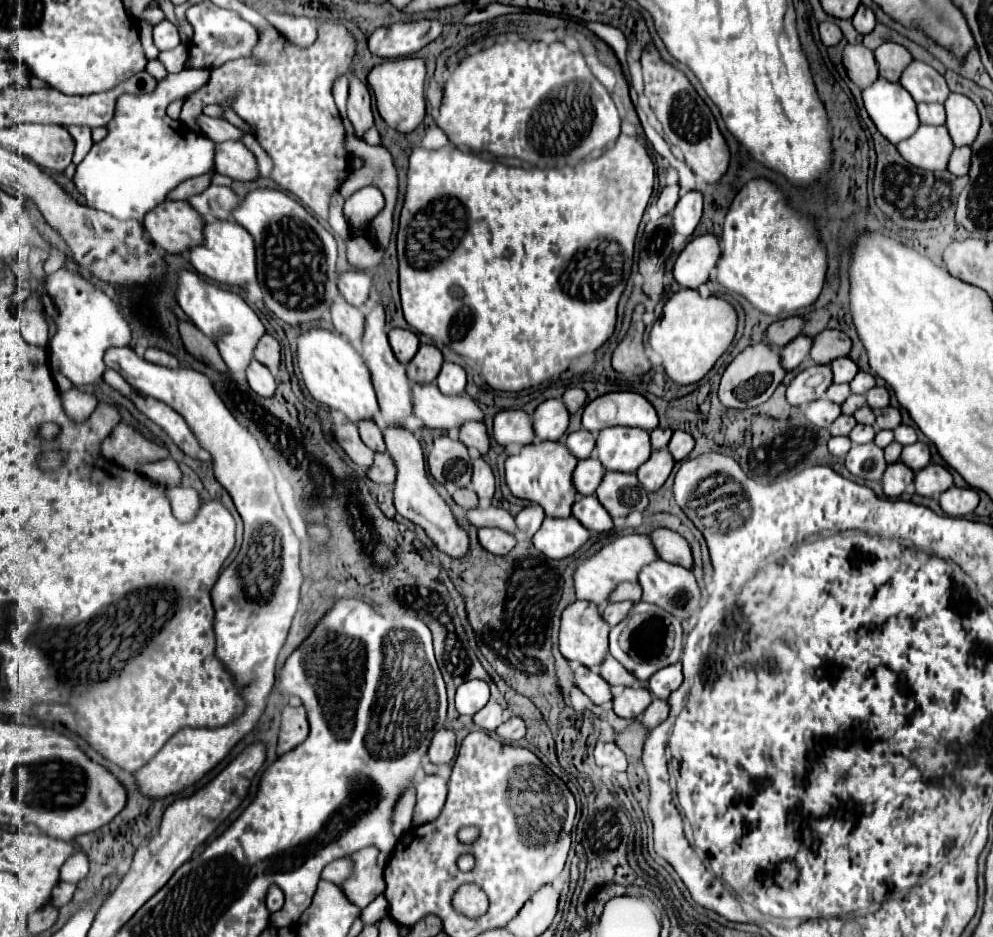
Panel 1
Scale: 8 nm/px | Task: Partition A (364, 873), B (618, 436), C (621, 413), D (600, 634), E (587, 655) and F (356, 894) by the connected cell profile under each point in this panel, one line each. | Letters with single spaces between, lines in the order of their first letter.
A F
B
C
D E

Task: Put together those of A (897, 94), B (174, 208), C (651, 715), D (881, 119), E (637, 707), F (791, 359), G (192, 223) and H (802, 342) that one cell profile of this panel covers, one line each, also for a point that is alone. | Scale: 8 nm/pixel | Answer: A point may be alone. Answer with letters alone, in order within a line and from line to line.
A D
B G
C
E
F H

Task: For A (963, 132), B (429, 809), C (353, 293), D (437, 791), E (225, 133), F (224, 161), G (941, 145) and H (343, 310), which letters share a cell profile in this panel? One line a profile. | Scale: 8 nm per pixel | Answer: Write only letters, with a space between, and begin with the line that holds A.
A
B D
C
E
F
G
H

